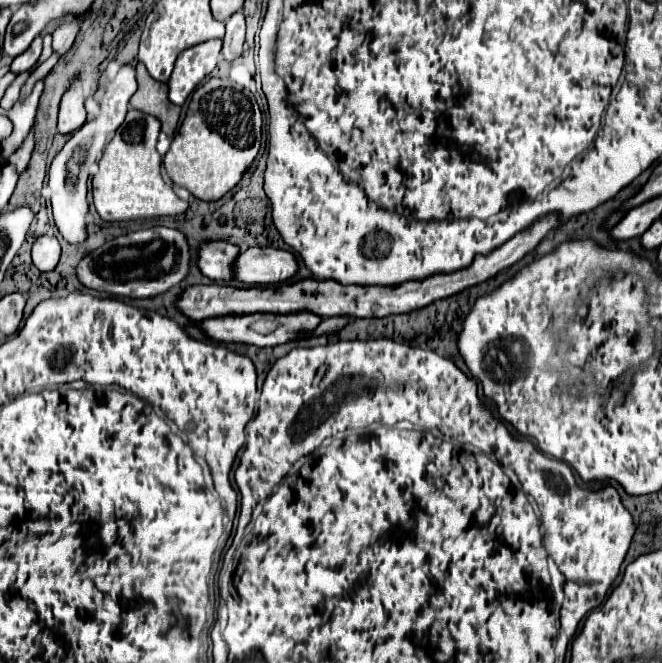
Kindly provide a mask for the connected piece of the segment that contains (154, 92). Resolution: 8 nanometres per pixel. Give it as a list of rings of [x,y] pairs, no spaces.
[[[138,62],[136,72],[138,72],[138,76],[136,76],[138,90],[130,98],[132,108],[158,118],[162,122],[162,132],[166,132],[168,136],[174,136],[178,120],[180,120],[180,116],[178,116],[180,106],[176,106],[168,100],[168,84],[154,80],[142,62]]]

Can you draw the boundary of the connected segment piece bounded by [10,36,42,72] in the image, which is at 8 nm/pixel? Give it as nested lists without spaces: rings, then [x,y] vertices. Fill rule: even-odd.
[[[42,36],[34,38],[34,42],[30,44],[30,48],[28,48],[26,52],[22,52],[20,56],[14,58],[14,62],[12,62],[12,66],[10,66],[12,72],[24,72],[24,70],[30,70],[30,68],[38,62],[40,54],[42,54]]]

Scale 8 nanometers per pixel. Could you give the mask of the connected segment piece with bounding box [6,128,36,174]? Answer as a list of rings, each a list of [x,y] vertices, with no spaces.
[[[32,128],[32,130],[28,132],[26,140],[22,142],[22,146],[20,146],[12,156],[8,156],[6,164],[16,164],[16,172],[22,174],[22,172],[28,168],[28,164],[30,164],[30,156],[32,156],[32,152],[34,152],[34,146],[36,146],[36,140],[34,140],[34,128]]]

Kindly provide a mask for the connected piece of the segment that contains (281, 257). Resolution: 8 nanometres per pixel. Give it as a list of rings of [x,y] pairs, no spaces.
[[[248,248],[240,252],[234,264],[234,280],[246,284],[276,286],[290,280],[298,272],[298,260],[288,250]]]

